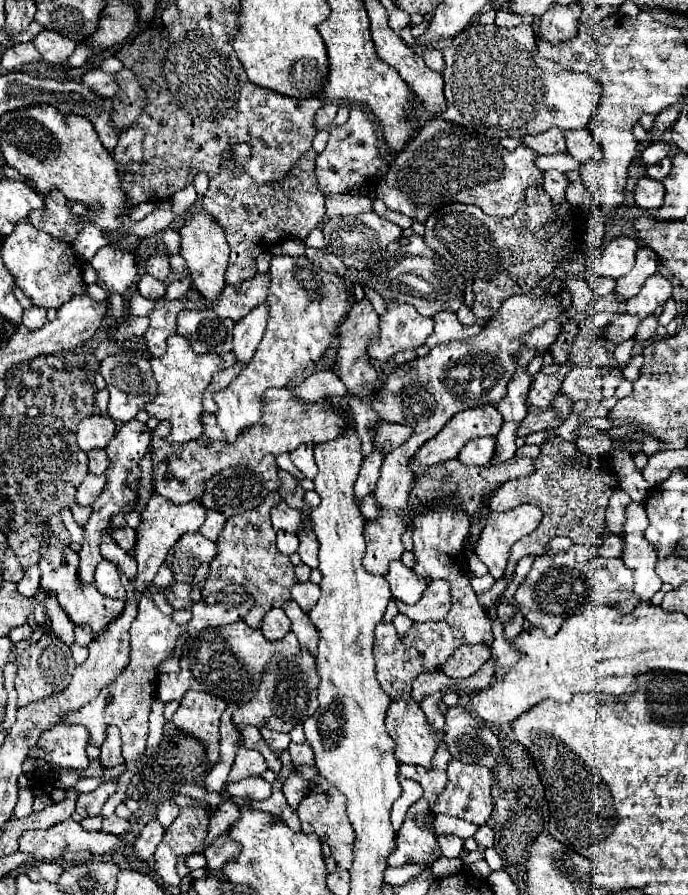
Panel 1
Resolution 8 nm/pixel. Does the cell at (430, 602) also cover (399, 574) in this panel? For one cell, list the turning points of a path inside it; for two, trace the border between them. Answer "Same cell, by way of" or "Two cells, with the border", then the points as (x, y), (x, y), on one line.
Two cells, with the border (395, 600), (401, 600), (404, 604), (409, 605), (416, 604), (430, 585), (430, 581)

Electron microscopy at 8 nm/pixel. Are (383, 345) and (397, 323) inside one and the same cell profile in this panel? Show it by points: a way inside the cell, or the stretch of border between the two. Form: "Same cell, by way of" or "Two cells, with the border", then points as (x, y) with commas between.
Same cell, by way of (385, 333)

